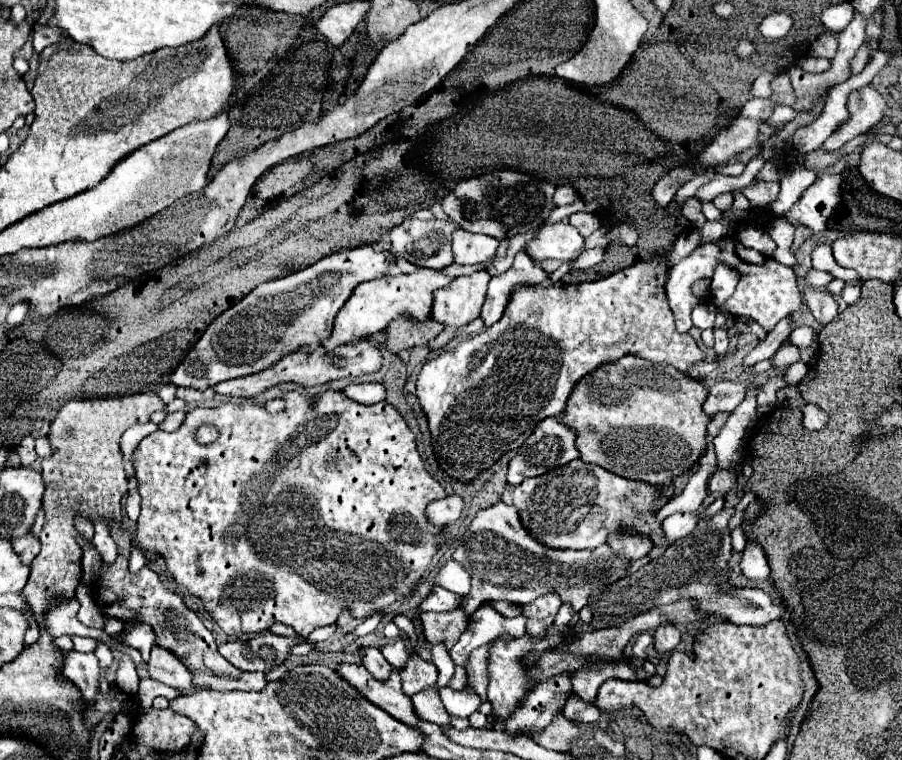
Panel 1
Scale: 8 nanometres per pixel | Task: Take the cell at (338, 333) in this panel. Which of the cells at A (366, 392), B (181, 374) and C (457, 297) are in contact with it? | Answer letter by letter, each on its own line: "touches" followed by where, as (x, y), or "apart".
A: apart
B: touches (347, 299)
C: touches (434, 296)

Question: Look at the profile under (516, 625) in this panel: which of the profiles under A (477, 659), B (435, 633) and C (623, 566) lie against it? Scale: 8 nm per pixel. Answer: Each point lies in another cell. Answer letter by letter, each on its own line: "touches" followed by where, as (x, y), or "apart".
A: touches (474, 649)
B: touches (461, 635)
C: touches (476, 609)

